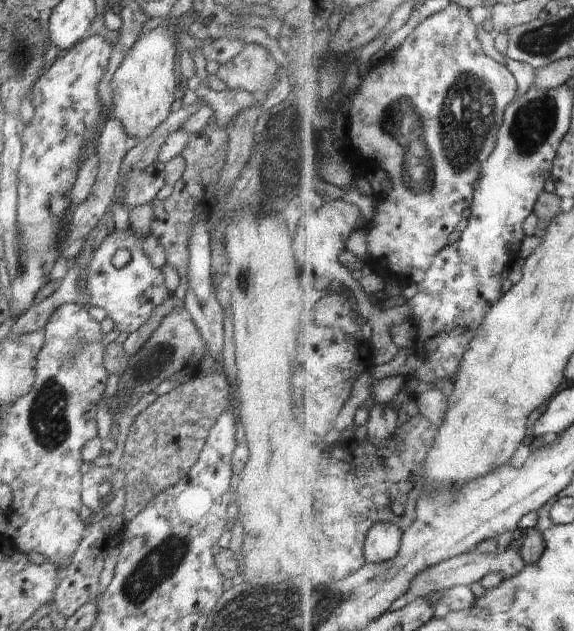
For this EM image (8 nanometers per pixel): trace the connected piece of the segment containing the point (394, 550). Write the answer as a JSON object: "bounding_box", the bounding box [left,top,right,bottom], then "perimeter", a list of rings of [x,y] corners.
{"bounding_box":[365,523,404,563],"perimeter":[[[396,523],[376,524],[365,546],[367,562],[385,563],[394,560],[400,554],[404,533]]]}

